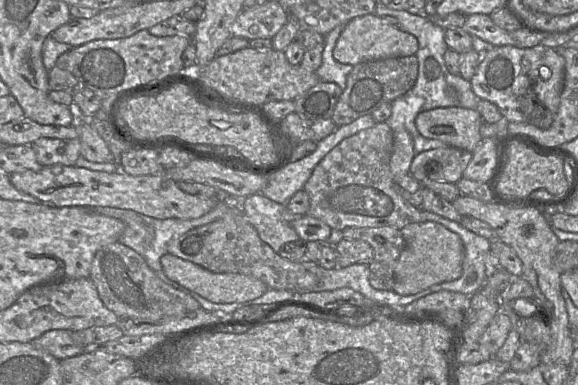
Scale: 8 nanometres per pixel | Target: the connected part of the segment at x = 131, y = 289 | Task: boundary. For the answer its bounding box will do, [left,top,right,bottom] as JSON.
[89,242,202,319]

